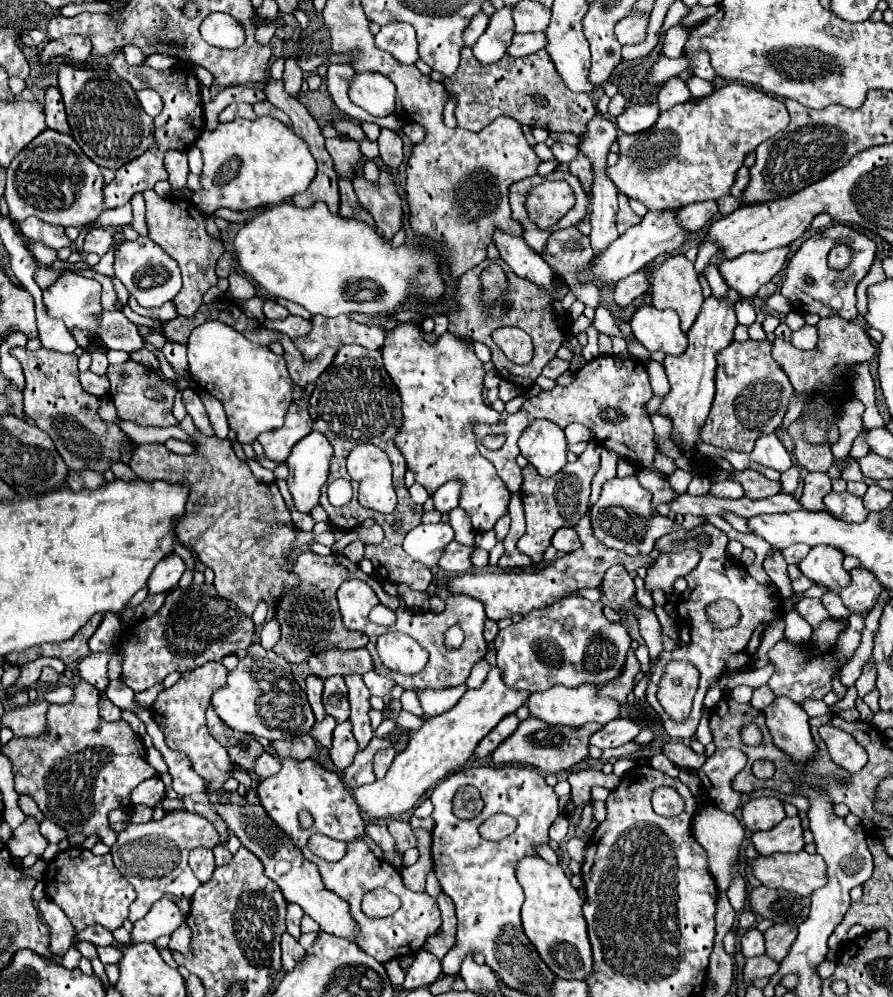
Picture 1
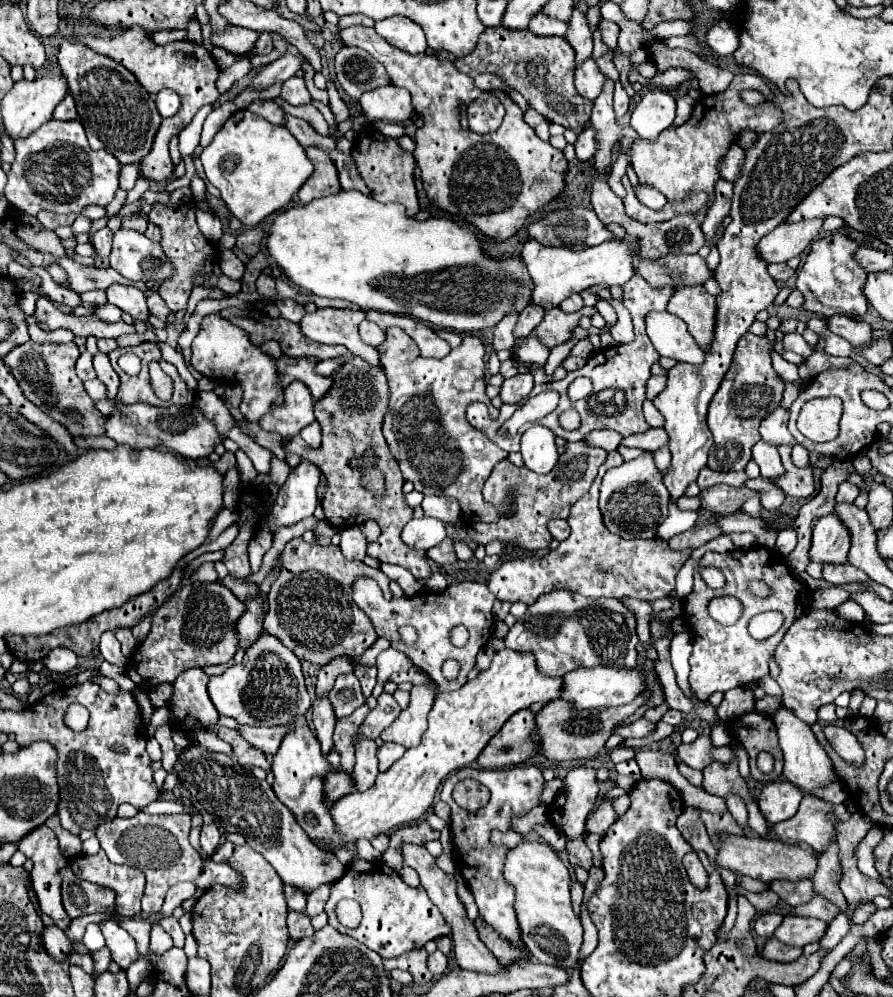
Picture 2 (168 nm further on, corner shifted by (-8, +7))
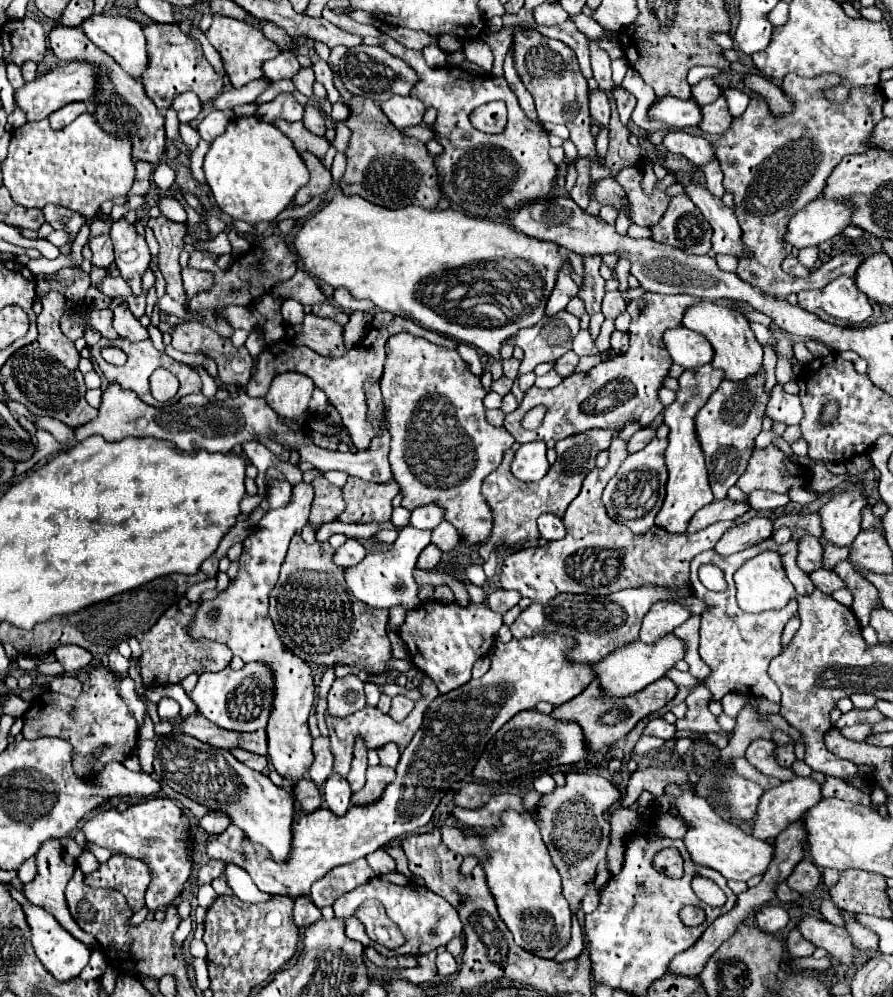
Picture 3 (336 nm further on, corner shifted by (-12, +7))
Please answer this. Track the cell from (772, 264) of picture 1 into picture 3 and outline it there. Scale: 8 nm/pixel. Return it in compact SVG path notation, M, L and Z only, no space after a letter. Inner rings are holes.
M820 196L790 218L784 242L796 250L818 246L840 234L850 224L850 214L848 202L832 202Z

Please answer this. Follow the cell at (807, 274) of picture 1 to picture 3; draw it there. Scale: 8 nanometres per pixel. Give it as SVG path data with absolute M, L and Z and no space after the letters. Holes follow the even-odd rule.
M838 276L820 290L802 290L798 306L824 322L848 320L848 324L862 324L872 316L868 298L856 288L850 276Z

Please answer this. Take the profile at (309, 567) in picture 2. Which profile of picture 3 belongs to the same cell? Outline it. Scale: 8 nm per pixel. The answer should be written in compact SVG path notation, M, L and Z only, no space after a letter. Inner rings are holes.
M296 534L282 564L278 584L270 592L270 616L276 632L282 644L308 664L334 666L342 662L368 674L384 674L384 666L390 660L390 640L386 632L388 610L376 610L356 600L348 590L338 592L328 588L348 586L344 570L344 566L334 564L334 548L328 542L306 544L302 536Z

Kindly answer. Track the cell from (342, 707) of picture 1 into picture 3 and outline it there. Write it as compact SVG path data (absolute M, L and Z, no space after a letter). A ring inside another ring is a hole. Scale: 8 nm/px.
M348 674L344 678L336 678L330 692L328 692L328 714L332 716L350 716L366 706L364 698L364 682Z

